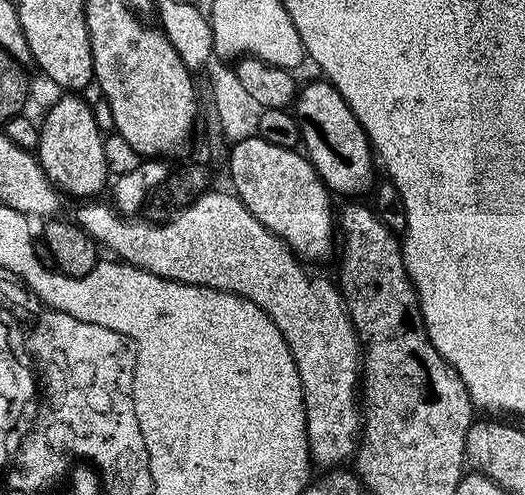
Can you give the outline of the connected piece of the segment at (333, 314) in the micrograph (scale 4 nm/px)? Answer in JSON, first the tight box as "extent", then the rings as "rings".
{"extent":[73,189,361,469],"rings":[[[208,189],[184,211],[174,212],[168,223],[146,223],[143,217],[124,217],[110,202],[100,201],[84,202],[73,219],[96,244],[103,246],[104,243],[115,254],[112,256],[133,264],[140,271],[148,271],[170,283],[228,291],[253,301],[257,309],[264,311],[273,325],[281,329],[281,337],[285,337],[301,377],[311,462],[318,466],[320,463],[326,469],[338,468],[354,456],[361,438],[361,344],[359,334],[347,316],[343,296],[332,280],[330,283],[323,275],[310,275],[299,256],[265,229],[265,225],[245,209],[238,195],[215,190]]]}

